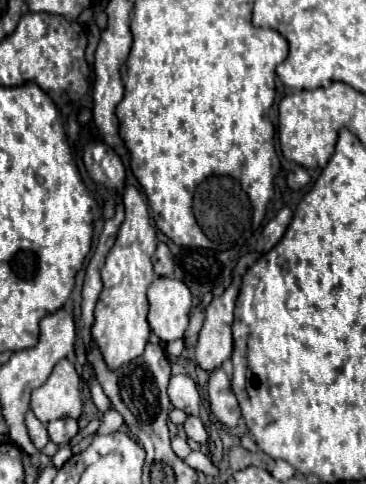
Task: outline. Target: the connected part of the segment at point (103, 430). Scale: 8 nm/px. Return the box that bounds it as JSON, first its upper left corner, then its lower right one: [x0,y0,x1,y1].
[96,409,124,435]

